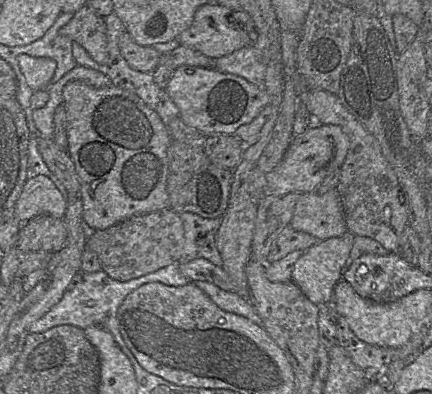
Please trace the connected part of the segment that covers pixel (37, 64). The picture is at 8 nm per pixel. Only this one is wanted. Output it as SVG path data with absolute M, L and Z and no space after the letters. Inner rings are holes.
M17 56L18 65L27 85L35 92L46 89L57 67L56 61L48 57Z

